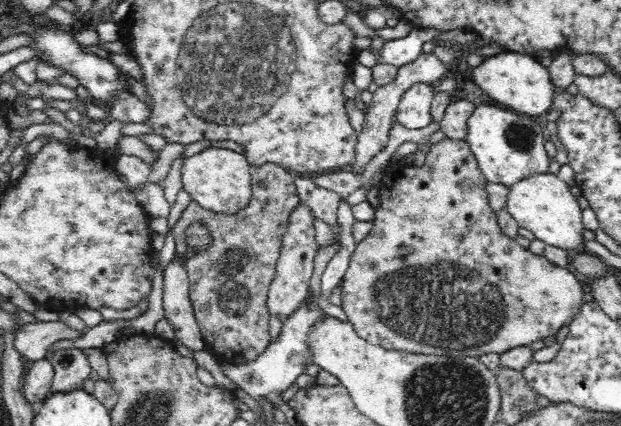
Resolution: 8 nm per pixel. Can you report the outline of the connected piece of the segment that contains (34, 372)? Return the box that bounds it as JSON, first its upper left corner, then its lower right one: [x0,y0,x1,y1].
[21,358,54,406]

